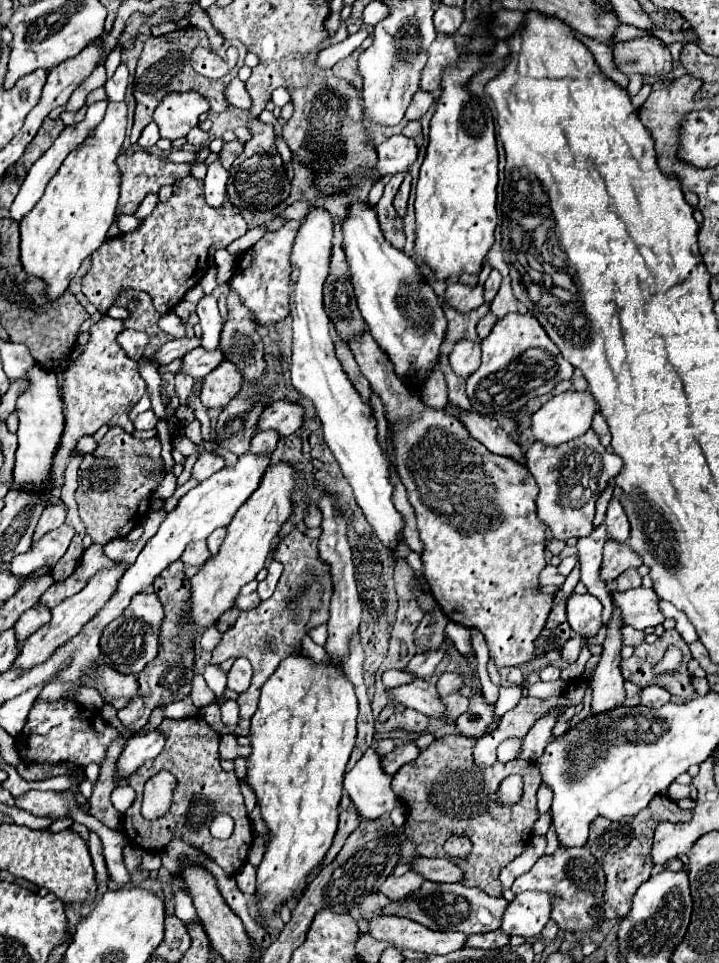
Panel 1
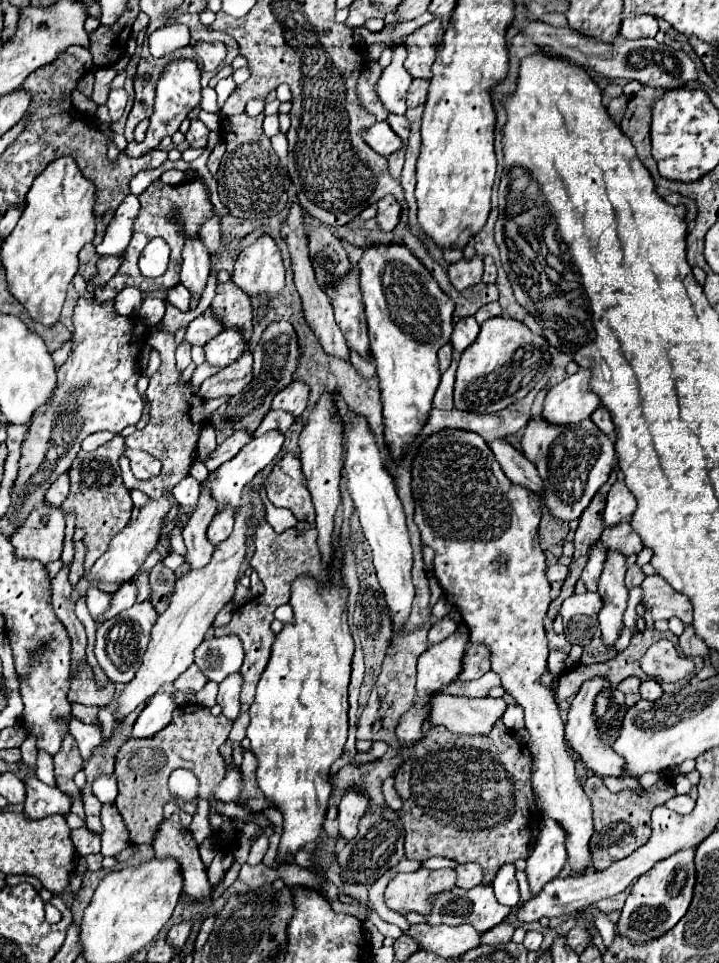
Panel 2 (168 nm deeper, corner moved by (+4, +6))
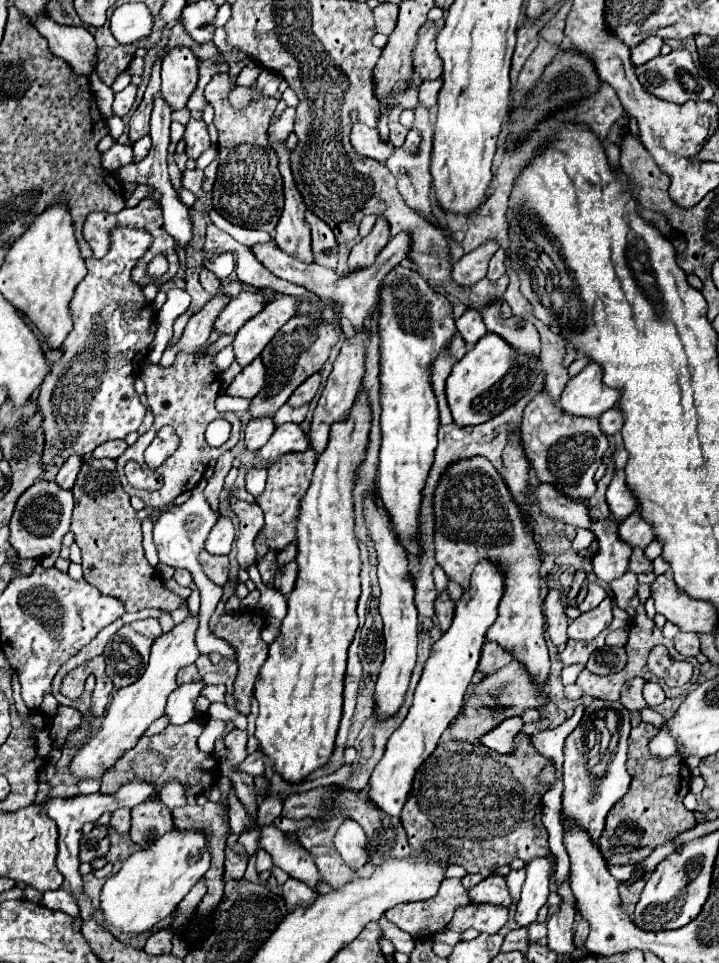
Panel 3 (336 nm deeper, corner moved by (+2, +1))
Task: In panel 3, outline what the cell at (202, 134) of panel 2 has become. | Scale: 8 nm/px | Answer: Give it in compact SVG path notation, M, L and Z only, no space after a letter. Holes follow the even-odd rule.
M189 120L189 124L185 126L185 136L183 140L187 142L187 156L197 160L209 146L209 132L207 132L207 124L203 120Z

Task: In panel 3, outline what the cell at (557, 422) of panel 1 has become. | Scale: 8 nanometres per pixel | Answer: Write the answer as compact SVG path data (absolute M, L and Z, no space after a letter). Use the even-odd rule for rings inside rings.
M589 362L583 372L567 382L559 400L559 408L569 416L583 418L597 418L601 412L613 408L621 398L621 392L605 386L601 376L603 368L595 362Z

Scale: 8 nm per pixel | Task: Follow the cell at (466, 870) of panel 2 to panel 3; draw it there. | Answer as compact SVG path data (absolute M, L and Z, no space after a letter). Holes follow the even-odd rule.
M489 876L485 880L481 880L479 884L467 888L467 894L471 898L471 902L491 902L491 904L501 904L501 906L511 906L513 900L507 892L507 884L505 884L505 876Z

